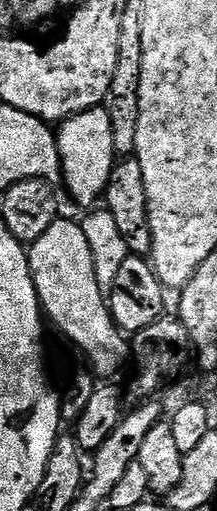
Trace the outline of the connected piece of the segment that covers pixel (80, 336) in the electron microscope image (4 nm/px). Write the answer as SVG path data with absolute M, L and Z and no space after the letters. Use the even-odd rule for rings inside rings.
M59 218L29 245L30 273L36 286L38 303L45 319L50 320L90 359L98 378L114 378L128 360L128 340L115 324L108 298L100 294L96 282L96 266L92 266L92 250L77 219ZM82 352L83 353L82 353ZM127 352L127 356L126 356Z

